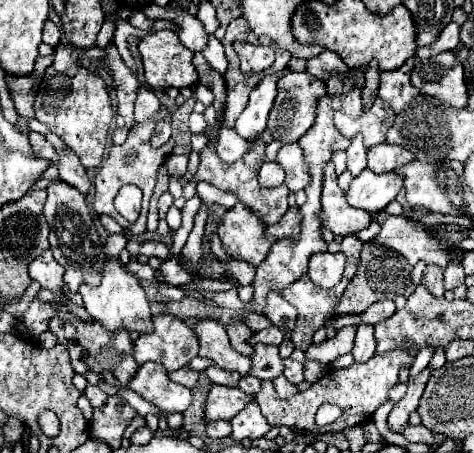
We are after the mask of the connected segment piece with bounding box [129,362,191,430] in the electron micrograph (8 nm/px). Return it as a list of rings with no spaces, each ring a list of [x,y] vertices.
[[[145,362],[139,366],[135,376],[129,380],[129,388],[141,394],[145,400],[151,400],[161,410],[163,418],[159,430],[167,430],[165,414],[167,412],[185,412],[191,404],[189,388],[175,384],[167,378],[167,370],[157,362]]]

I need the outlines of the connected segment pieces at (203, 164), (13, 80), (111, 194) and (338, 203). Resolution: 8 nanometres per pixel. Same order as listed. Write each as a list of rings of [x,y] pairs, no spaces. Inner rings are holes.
[[[257,140],[253,142],[253,148],[245,154],[245,158],[243,158],[243,160],[237,160],[235,164],[225,164],[225,162],[221,162],[219,156],[217,156],[211,148],[205,148],[205,150],[201,152],[201,162],[199,162],[199,168],[197,168],[195,176],[193,176],[193,182],[205,180],[205,182],[217,186],[219,190],[233,192],[245,206],[249,206],[249,208],[259,216],[259,220],[261,220],[263,224],[271,226],[271,224],[279,222],[281,216],[287,212],[287,208],[289,208],[289,206],[287,206],[287,196],[289,196],[289,192],[287,192],[287,186],[275,188],[275,190],[261,190],[261,188],[259,188],[259,184],[257,184],[257,172],[259,172],[261,164],[263,164],[263,158],[265,158],[265,146],[259,144]]]
[[[47,55],[37,58],[35,62],[35,70],[27,76],[11,76],[11,74],[5,74],[5,80],[7,80],[7,86],[9,86],[9,92],[11,92],[11,98],[15,102],[15,110],[25,116],[25,118],[33,118],[33,100],[35,100],[35,92],[43,80],[43,72],[45,68],[48,68],[53,64],[55,56]]]
[[[161,108],[161,112],[159,112],[153,120],[149,120],[149,122],[145,122],[145,124],[135,124],[135,128],[129,130],[129,136],[127,136],[125,144],[113,146],[113,148],[109,150],[109,156],[101,162],[99,172],[97,172],[97,176],[95,176],[93,210],[95,210],[97,214],[107,214],[107,216],[111,216],[119,226],[123,226],[125,230],[131,230],[133,234],[143,234],[143,232],[145,232],[147,210],[149,210],[149,198],[151,198],[153,188],[155,188],[157,168],[159,168],[159,164],[171,154],[171,150],[173,150],[173,146],[175,146],[173,140],[169,140],[169,142],[167,142],[165,146],[161,146],[159,150],[155,150],[155,148],[149,144],[149,138],[151,138],[153,128],[155,128],[155,122],[161,120],[161,118],[165,118],[165,116],[169,116],[169,112],[167,112],[167,108]],[[131,152],[135,152],[135,158],[133,158],[133,160],[127,158]],[[125,184],[135,184],[137,188],[143,190],[143,206],[141,206],[141,214],[139,214],[139,218],[137,218],[135,222],[125,220],[125,218],[115,210],[115,206],[113,206],[113,198],[117,196],[117,190],[119,190],[121,186],[125,186]]]
[[[333,162],[325,164],[323,176],[323,194],[321,194],[321,212],[319,218],[325,228],[335,236],[347,236],[357,230],[363,230],[371,222],[371,214],[359,208],[351,208],[343,200],[343,190],[337,186],[337,174]]]

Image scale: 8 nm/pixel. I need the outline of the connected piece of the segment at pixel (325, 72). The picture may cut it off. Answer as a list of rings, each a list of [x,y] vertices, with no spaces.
[[[323,50],[319,56],[307,60],[307,72],[313,74],[313,76],[317,76],[319,80],[327,80],[335,72],[347,74],[349,68],[343,64],[343,60],[335,52]]]

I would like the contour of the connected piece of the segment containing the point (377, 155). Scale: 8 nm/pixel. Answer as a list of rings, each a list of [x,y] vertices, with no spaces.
[[[379,144],[367,150],[367,168],[373,170],[375,174],[383,174],[383,172],[391,172],[399,166],[405,166],[407,162],[411,162],[415,156],[405,150],[403,146],[393,146],[393,144]]]

